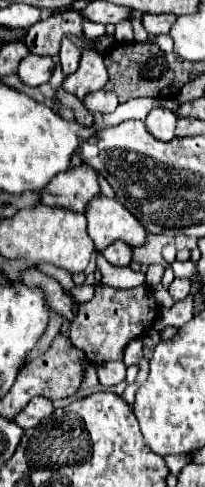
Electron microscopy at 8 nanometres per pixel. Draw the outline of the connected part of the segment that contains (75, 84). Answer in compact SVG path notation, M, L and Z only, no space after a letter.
M90 48L90 50L84 50L78 70L64 78L62 88L74 94L76 98L84 98L90 90L102 90L106 80L108 80L108 74L104 66L104 56L98 50Z

